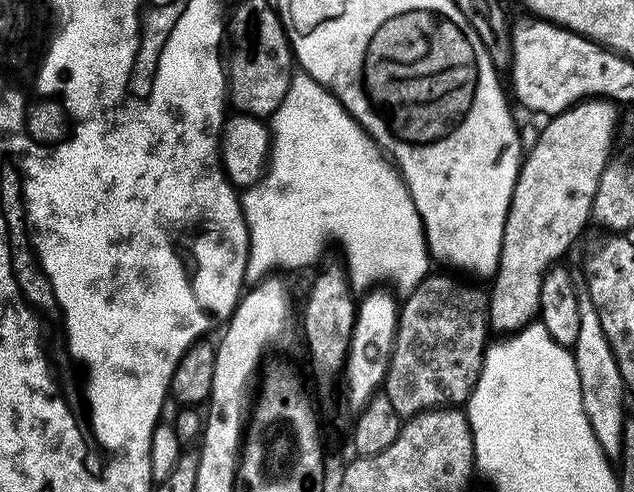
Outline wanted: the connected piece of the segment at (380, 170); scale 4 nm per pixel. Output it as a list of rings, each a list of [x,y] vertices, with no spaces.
[[[297,71],[290,82],[290,90],[286,90],[286,98],[282,98],[282,106],[278,106],[278,110],[270,118],[270,131],[272,134],[272,153],[268,155],[268,166],[264,169],[264,174],[257,184],[251,184],[249,188],[243,189],[240,196],[240,204],[244,207],[244,221],[248,227],[248,261],[244,275],[245,281],[249,285],[255,286],[269,274],[280,270],[276,268],[308,268],[323,254],[328,240],[337,240],[341,250],[344,251],[342,264],[347,271],[353,289],[364,288],[363,290],[368,290],[379,285],[376,284],[379,280],[385,280],[386,283],[393,284],[393,286],[388,286],[395,289],[397,293],[413,292],[430,272],[430,268],[428,268],[430,253],[428,240],[424,237],[424,224],[420,221],[420,215],[414,206],[408,187],[404,185],[404,180],[396,171],[391,159],[381,152],[380,147],[373,142],[367,130],[344,109],[342,102],[338,102],[336,95],[323,88],[318,82],[314,82],[314,78],[307,76],[304,71]]]

